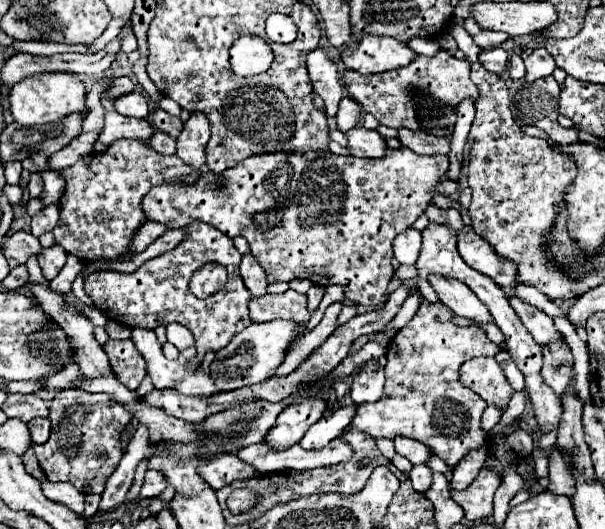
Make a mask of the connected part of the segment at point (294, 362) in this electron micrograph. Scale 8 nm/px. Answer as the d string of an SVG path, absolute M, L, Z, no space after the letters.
M334 302L334 304L330 304L330 306L326 308L324 318L320 320L320 324L318 324L314 330L306 332L306 334L296 342L296 346L288 352L286 362L282 362L282 366L280 366L280 370L278 370L276 376L286 376L286 374L290 374L292 370L296 370L296 366L300 366L300 362L304 362L304 358L308 358L308 356L334 332L334 328L336 328L336 318L338 318L340 308L342 308L340 302Z

